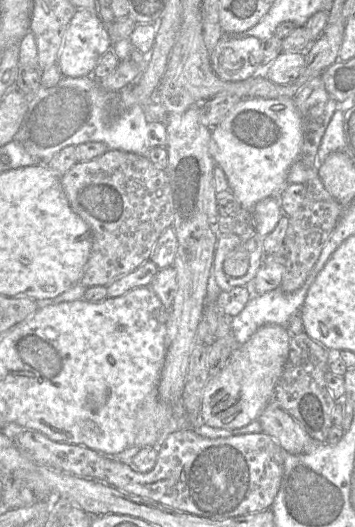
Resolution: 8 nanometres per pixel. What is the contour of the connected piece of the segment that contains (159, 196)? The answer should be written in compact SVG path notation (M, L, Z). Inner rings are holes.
M108 150L90 161L77 162L60 177L71 209L87 224L92 245L83 276L78 283L85 287L106 286L150 259L153 247L164 230L172 226L174 203L166 170L157 168L147 156L120 150Z

